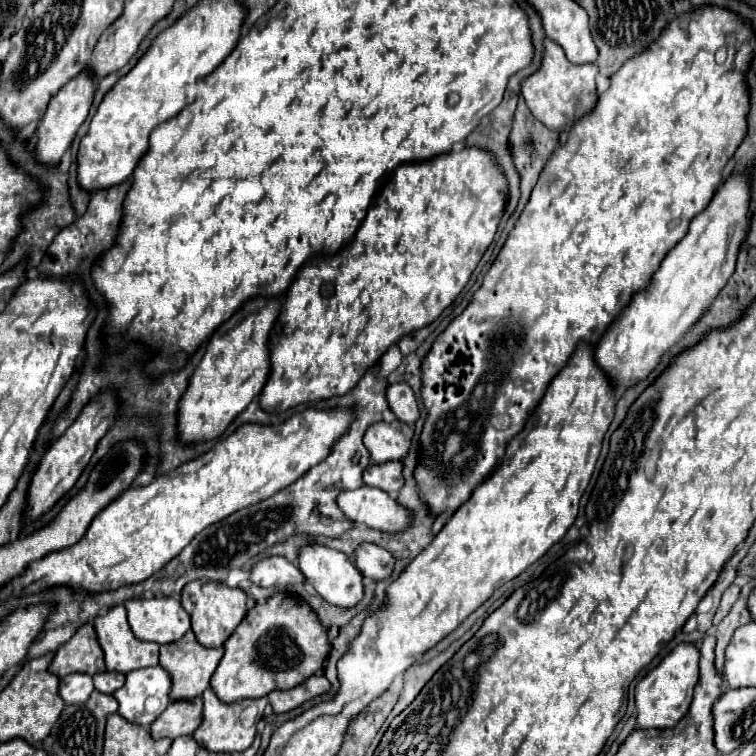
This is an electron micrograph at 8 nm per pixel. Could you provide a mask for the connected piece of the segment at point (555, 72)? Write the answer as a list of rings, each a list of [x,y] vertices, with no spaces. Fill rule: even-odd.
[[[544,38],[544,56],[542,66],[522,80],[520,92],[536,118],[546,124],[550,130],[562,130],[566,124],[572,124],[580,120],[584,114],[588,114],[596,106],[596,78],[598,66],[588,64],[572,64],[568,62],[564,50],[560,44],[552,42],[550,38]]]

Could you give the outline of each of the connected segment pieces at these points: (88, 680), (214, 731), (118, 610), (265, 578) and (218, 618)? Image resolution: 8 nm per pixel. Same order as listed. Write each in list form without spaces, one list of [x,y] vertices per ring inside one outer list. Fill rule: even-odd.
[[[68,674],[60,678],[60,696],[66,704],[86,702],[92,690],[94,684],[92,684],[92,676],[88,674]]]
[[[208,688],[202,694],[202,700],[204,700],[204,722],[194,732],[194,738],[200,746],[204,746],[210,752],[228,752],[228,754],[242,752],[252,746],[254,736],[256,736],[256,724],[262,718],[264,706],[268,704],[266,698],[246,698],[246,700],[226,704],[218,700],[212,688]]]
[[[124,604],[110,608],[104,616],[96,616],[94,628],[106,656],[106,668],[114,672],[132,672],[138,668],[158,666],[156,642],[138,640],[126,620]]]
[[[270,556],[270,558],[258,560],[252,566],[252,572],[250,572],[248,580],[256,586],[268,588],[268,586],[290,586],[290,584],[304,582],[304,576],[298,570],[298,566],[294,566],[286,558]]]
[[[190,582],[182,590],[182,606],[190,614],[196,640],[206,648],[222,646],[248,612],[248,596],[240,588],[228,588],[220,582]]]

